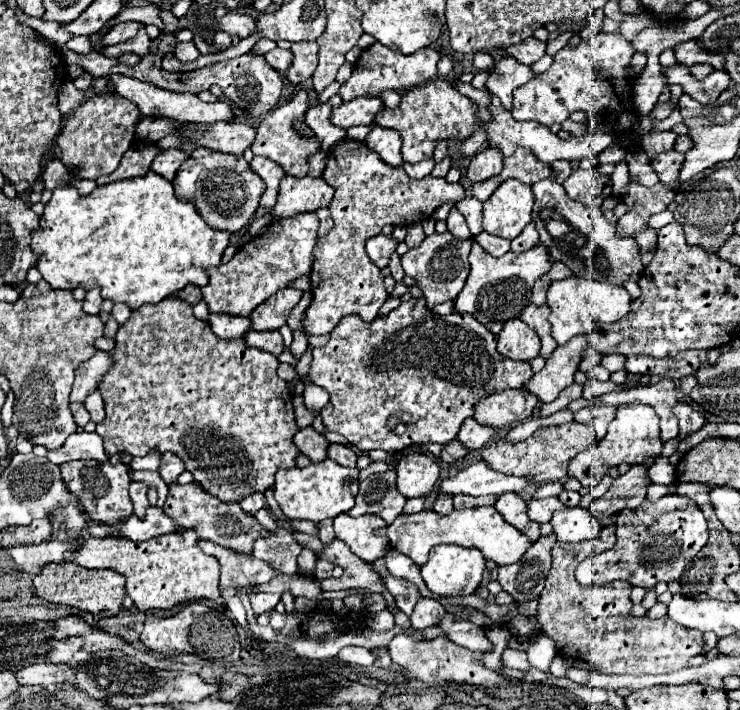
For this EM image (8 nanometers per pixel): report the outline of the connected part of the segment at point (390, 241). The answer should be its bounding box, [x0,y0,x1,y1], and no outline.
[366,236,398,268]

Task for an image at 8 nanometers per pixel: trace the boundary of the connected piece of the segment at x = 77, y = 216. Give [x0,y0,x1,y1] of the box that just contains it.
[30,170,228,310]

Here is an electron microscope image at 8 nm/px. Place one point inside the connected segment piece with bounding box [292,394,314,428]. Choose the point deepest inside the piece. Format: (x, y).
(303, 416)

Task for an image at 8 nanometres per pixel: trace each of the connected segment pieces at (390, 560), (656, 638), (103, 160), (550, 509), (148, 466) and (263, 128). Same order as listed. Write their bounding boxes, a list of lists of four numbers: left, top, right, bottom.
[[384,550,438,598],[536,524,704,676],[52,94,142,180],[528,498,564,522],[130,450,162,472],[250,90,322,176]]

